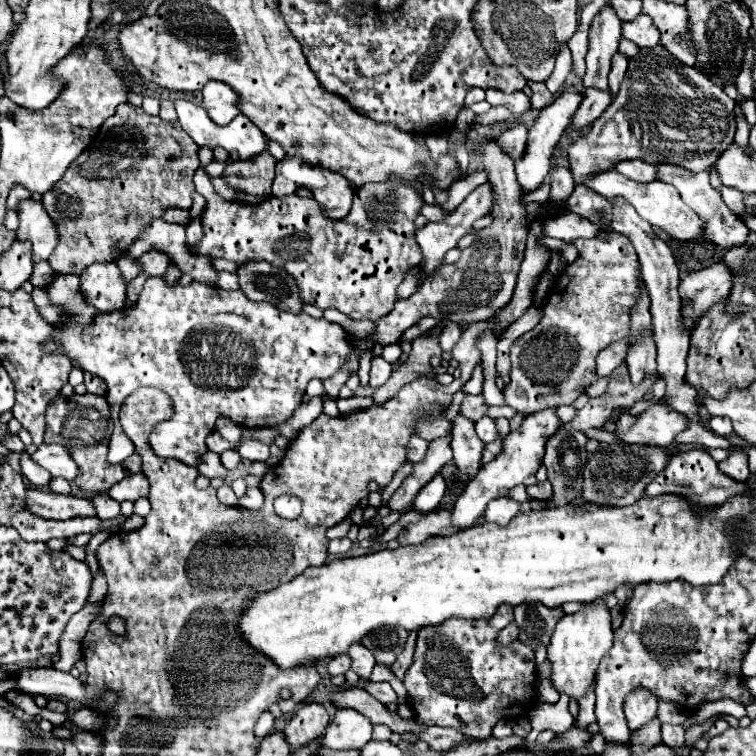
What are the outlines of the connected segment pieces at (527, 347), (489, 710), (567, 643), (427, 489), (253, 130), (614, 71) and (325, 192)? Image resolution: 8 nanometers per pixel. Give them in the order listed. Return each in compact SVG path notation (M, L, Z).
M613 230L609 240L579 240L575 246L579 258L557 276L543 306L543 318L511 346L511 382L503 394L507 406L519 414L573 404L599 378L595 374L597 354L631 330L631 308L639 302L641 290L635 248Z
M501 606L499 614L491 618L491 622L455 620L417 632L413 664L407 670L403 684L407 686L407 692L411 696L409 706L413 708L419 722L453 726L463 730L465 734L471 734L471 738L489 738L491 728L497 720L511 720L523 716L531 708L531 702L535 700L535 688L531 688L535 684L535 654L529 646L521 642L513 642L511 646L497 644L497 632L509 622L513 622L513 608Z
M587 602L577 614L565 614L551 636L551 644L547 648L547 660L551 664L549 680L557 692L565 692L569 698L579 700L587 694L595 680L595 670L601 658L609 652L613 644L613 630L611 630L611 614L609 608L601 602Z
M437 474L429 484L425 484L425 486L419 490L419 494L417 494L415 502L413 502L413 510L421 510L421 512L433 510L433 508L441 502L445 490L447 490L445 480Z
M175 100L175 110L177 110L177 120L179 120L181 128L183 128L199 146L211 146L211 148L221 146L221 148L225 148L225 150L229 152L231 160L249 160L249 158L253 158L253 156L257 156L257 154L261 154L261 152L265 150L263 132L261 132L247 116L243 116L243 114L239 114L231 124L219 126L219 124L215 124L215 122L207 116L207 112L205 112L205 108L203 108L201 104L195 104L195 102L191 102L191 100Z
M619 52L613 58L613 68L611 68L611 74L609 74L609 90L611 90L613 96L617 96L617 92L619 92L619 84L623 80L625 72L627 72L627 62L629 60L625 56L621 56Z
M325 170L325 186L313 188L313 198L319 202L323 212L329 218L345 218L351 210L351 198L353 198L353 186L347 184L347 178L341 174L335 174L331 170Z

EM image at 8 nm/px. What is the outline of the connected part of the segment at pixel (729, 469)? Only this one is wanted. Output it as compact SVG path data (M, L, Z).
M739 450L731 452L727 460L719 462L719 470L723 474L727 474L729 478L737 480L737 482L745 482L749 478L749 468L747 468L747 456Z

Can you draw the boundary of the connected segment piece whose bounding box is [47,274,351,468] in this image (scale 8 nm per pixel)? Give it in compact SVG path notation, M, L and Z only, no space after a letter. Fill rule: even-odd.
M57 274L55 280L49 284L49 296L51 296L51 304L53 306L59 306L63 308L65 314L69 314L69 320L59 326L59 332L57 336L47 342L47 350L51 352L67 352L71 360L77 360L79 366L99 378L105 380L107 384L107 402L109 402L109 408L111 408L111 420L115 424L115 430L111 434L111 440L109 440L109 456L107 460L109 462L123 462L129 454L133 454L133 442L123 434L123 428L117 420L117 414L119 414L119 406L123 404L123 400L137 388L141 386L155 386L163 392L167 392L173 400L173 406L175 406L175 414L171 420L166 420L157 424L152 433L149 435L149 444L157 456L161 458L177 458L181 460L183 464L187 466L197 466L201 456L207 452L207 446L205 446L205 438L215 430L215 422L217 418L229 418L233 420L235 424L243 426L243 428L265 428L265 426L275 426L275 424L283 424L291 418L291 414L295 412L295 408L301 404L301 398L303 398L303 392L309 384L309 380L313 378L331 378L335 376L349 360L349 354L351 354L351 346L349 346L349 338L347 338L347 332L339 326L339 324L333 324L333 322L327 322L325 318L311 318L309 314L291 314L291 312L283 312L283 310L275 310L275 306L271 304L265 304L265 302L251 302L241 290L233 290L233 292L227 292L223 288L215 288L215 286L209 286L209 284L201 284L201 282L191 282L185 286L185 296L183 296L183 286L169 286L163 278L149 278L139 294L139 302L135 302L131 308L123 308L123 310L115 310L115 312L109 312L109 314L101 314L99 310L95 310L95 306L91 306L84 298L79 294L79 276L77 274ZM231 310L243 310L243 316L239 314L233 314Z

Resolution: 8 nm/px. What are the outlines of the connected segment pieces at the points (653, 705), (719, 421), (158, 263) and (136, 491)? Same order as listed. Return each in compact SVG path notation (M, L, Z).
M645 690L632 692L626 698L623 712L627 718L629 730L637 732L657 716L657 698Z
M711 416L709 426L711 426L711 430L713 430L715 434L719 434L719 436L727 436L727 434L733 432L731 420L729 420L729 418L723 418L723 416Z
M151 248L149 252L141 254L139 262L143 264L143 272L147 276L163 276L167 272L167 268L171 266L171 258L157 248Z
M133 474L133 476L123 478L115 486L111 486L111 490L107 494L117 502L123 502L123 500L135 502L149 494L149 482L147 482L145 474Z

